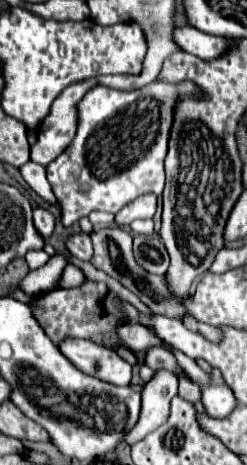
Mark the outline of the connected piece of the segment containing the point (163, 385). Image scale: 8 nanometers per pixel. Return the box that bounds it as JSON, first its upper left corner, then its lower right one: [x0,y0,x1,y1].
[126,371,178,445]

